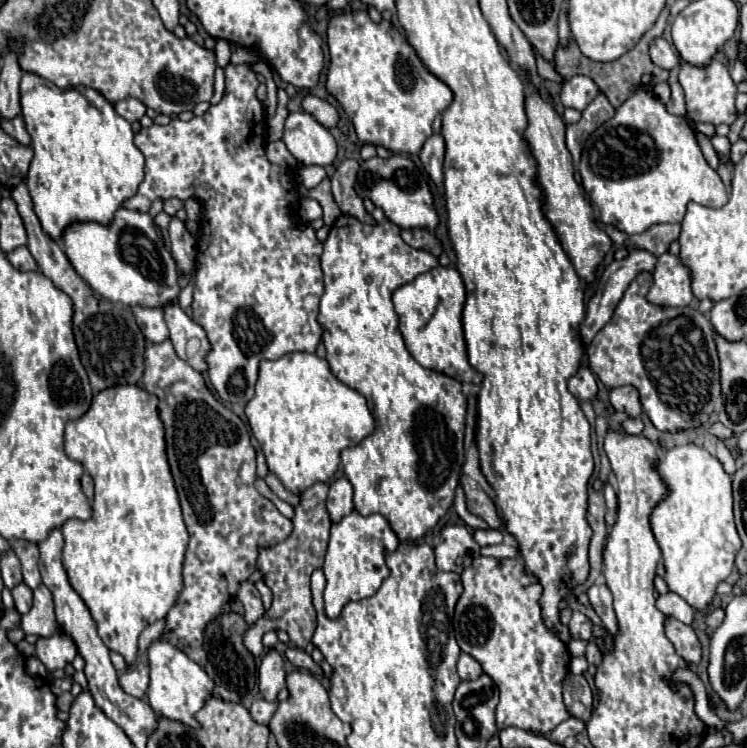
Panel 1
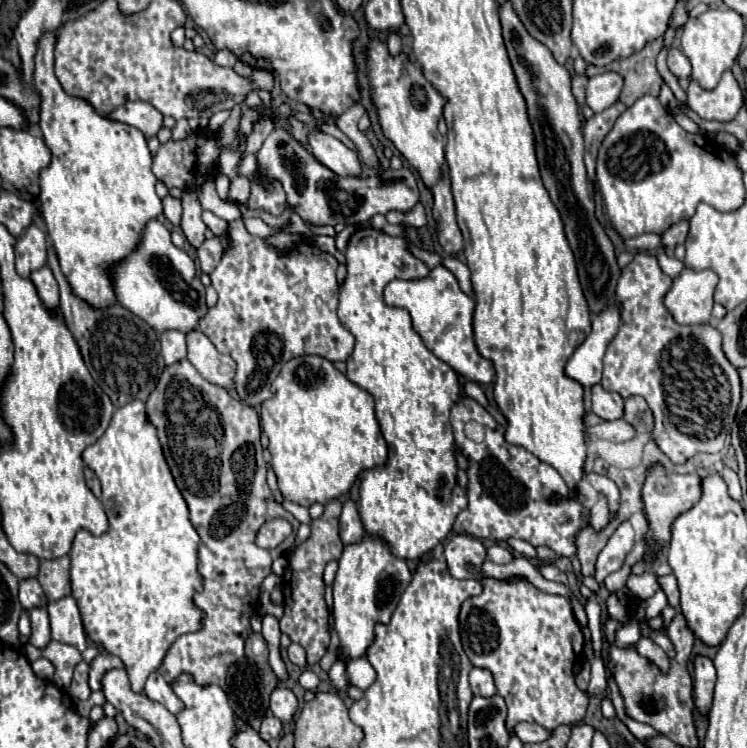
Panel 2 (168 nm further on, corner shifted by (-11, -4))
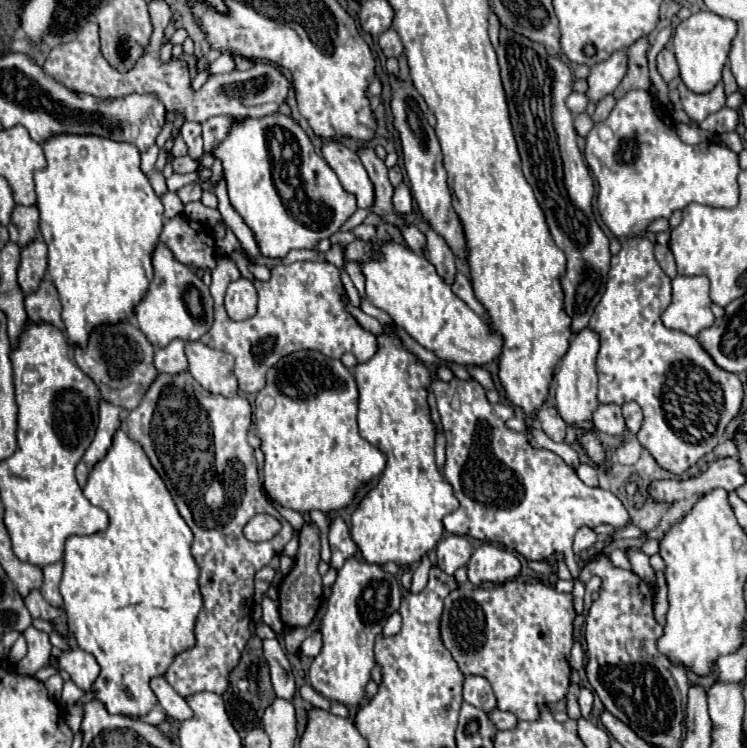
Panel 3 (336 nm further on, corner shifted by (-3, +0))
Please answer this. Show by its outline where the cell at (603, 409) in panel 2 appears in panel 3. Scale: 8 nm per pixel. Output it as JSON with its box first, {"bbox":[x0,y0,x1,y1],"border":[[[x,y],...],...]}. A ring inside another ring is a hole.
{"bbox":[594,404,626,436],"border":[[[600,404],[594,412],[594,426],[606,436],[622,436],[626,432],[622,408],[618,404]]]}

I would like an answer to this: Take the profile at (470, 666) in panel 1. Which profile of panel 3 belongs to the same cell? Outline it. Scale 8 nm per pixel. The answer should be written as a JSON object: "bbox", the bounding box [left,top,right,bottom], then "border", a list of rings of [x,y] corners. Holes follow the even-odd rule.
{"bbox":[464,676,496,712],"border":[[[466,676],[464,702],[472,704],[484,712],[490,712],[496,708],[496,696],[492,692],[492,686],[482,676]]]}

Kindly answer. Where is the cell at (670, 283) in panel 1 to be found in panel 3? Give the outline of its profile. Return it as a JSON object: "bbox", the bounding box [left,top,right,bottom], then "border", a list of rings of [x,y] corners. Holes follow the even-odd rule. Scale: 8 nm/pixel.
{"bbox":[662,276,714,336],"border":[[[676,276],[672,280],[672,302],[662,314],[662,322],[666,328],[686,332],[690,336],[698,336],[700,330],[710,328],[714,324],[714,314],[710,310],[708,296],[708,278],[706,276]]]}

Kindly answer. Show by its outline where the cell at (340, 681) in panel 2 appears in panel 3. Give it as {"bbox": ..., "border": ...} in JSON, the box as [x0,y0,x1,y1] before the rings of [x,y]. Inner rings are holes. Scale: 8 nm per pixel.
{"bbox":[308,556,400,706],"border":[[[354,556],[338,570],[328,600],[328,612],[322,620],[322,650],[312,660],[308,680],[316,692],[324,698],[356,706],[366,698],[366,684],[376,664],[374,642],[382,632],[390,614],[400,608],[400,584],[394,576],[386,574],[380,566],[358,562]]]}

